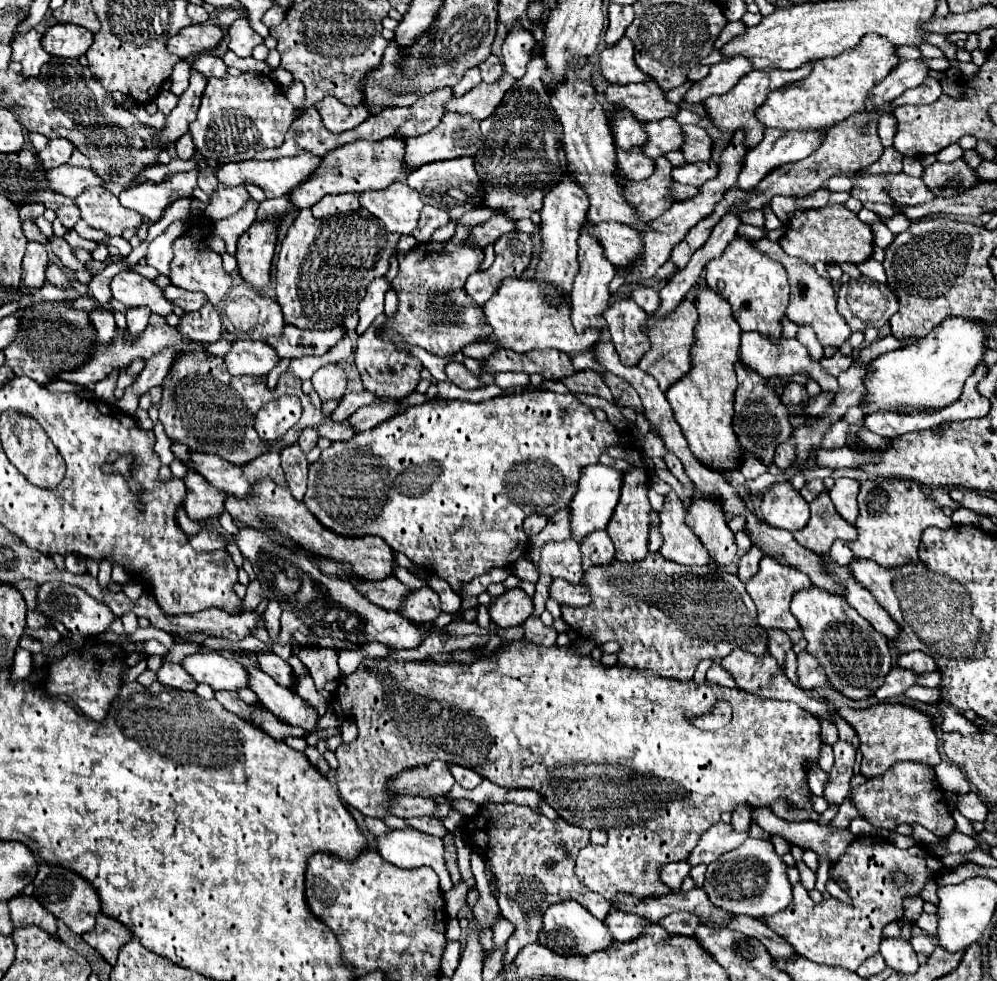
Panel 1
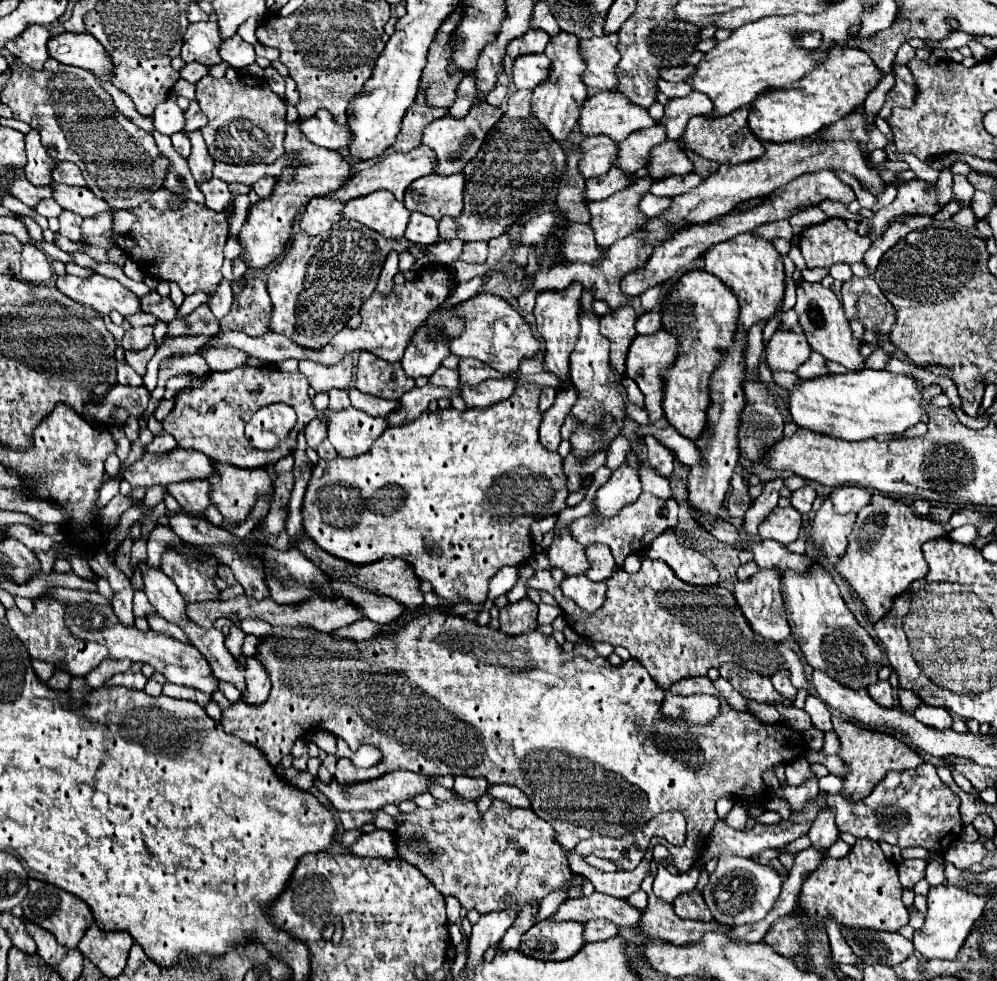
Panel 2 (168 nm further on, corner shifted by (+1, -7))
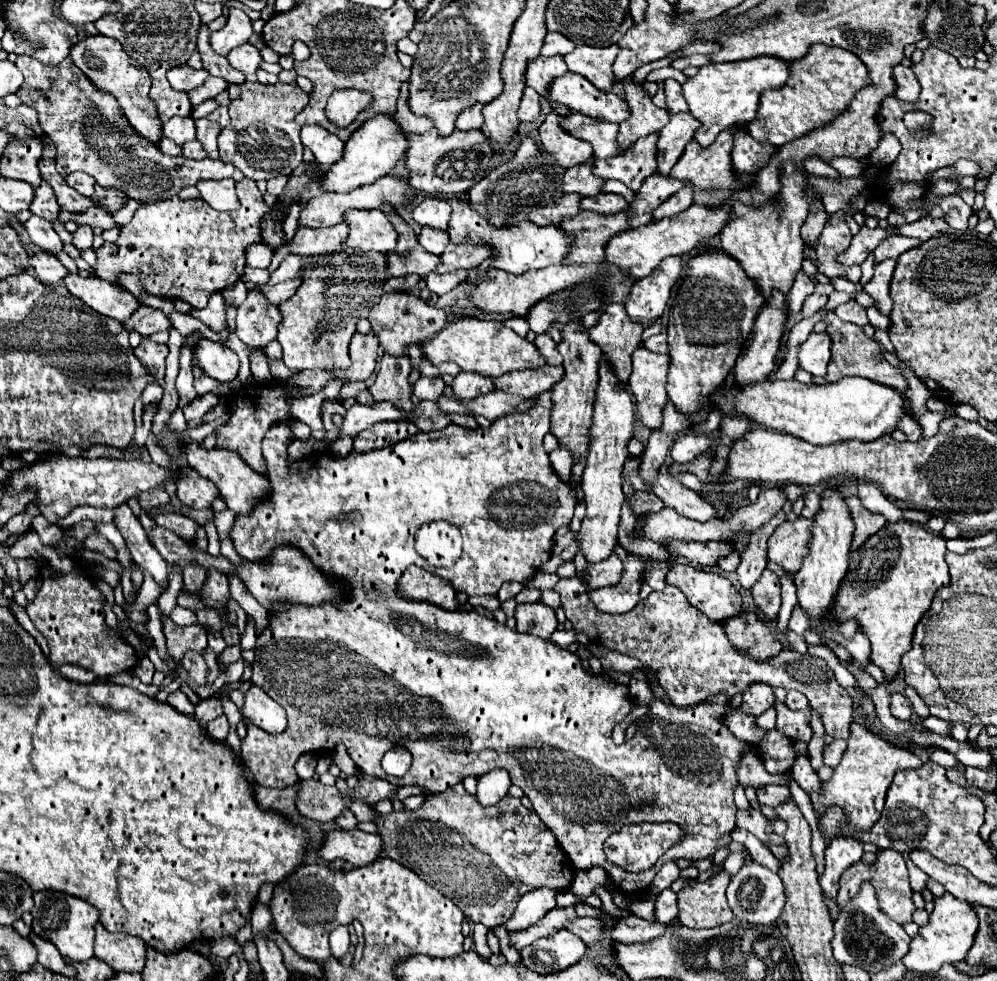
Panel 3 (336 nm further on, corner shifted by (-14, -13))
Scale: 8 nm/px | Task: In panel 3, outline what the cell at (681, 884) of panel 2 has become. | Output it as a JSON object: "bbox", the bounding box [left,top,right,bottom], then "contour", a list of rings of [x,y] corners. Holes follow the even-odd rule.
{"bbox":[655,890,677,924],"contour":[[[663,890],[655,900],[655,920],[669,924],[677,916],[677,896],[671,890]]]}

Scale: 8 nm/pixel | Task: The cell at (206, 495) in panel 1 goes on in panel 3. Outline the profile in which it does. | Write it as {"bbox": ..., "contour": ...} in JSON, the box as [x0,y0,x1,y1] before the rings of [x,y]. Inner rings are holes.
{"bbox":[177,466,219,510],"contour":[[[185,466],[183,468],[183,480],[177,480],[177,498],[191,508],[203,510],[203,508],[211,508],[211,502],[219,496],[215,484],[211,484],[211,480],[199,476],[199,472],[195,472],[193,468]]]}

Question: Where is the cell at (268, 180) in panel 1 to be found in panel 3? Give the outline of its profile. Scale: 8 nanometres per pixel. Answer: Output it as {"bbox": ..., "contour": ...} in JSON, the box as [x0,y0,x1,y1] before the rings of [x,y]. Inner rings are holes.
{"bbox":[267,174,289,194],"contour":[[[283,174],[273,176],[271,180],[267,180],[267,192],[269,194],[281,194],[283,188],[287,186],[287,180],[289,180],[289,176],[283,176]]]}

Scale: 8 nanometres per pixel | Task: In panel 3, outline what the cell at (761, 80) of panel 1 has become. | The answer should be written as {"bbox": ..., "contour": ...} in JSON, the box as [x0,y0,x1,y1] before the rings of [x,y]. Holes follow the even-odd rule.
{"bbox":[669,128,741,190],"contour":[[[731,128],[723,130],[709,148],[699,148],[691,140],[669,176],[689,182],[699,190],[737,190],[741,184],[735,180],[737,176],[731,168],[731,136]]]}

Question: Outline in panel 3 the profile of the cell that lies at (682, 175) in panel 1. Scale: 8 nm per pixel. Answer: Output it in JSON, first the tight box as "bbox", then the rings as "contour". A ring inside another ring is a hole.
{"bbox":[651,186,693,222],"contour":[[[683,186],[675,196],[671,196],[667,202],[663,202],[659,208],[655,208],[651,222],[663,220],[663,218],[669,218],[669,216],[675,216],[675,214],[687,210],[691,206],[691,202],[693,202],[693,188]]]}

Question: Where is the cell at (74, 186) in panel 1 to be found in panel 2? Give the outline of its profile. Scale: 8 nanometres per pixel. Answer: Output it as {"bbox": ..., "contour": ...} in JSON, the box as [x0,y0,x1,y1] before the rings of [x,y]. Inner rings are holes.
{"bbox":[6,178,54,208],"contour":[[[18,178],[18,180],[10,182],[6,188],[10,190],[12,196],[16,196],[18,200],[22,200],[30,208],[34,208],[40,200],[54,196],[52,186],[32,186],[26,178]]]}

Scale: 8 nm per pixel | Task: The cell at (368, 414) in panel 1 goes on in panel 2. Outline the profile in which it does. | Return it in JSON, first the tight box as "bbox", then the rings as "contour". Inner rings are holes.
{"bbox":[386,386,460,426],"contour":[[[422,386],[422,388],[412,388],[408,390],[408,394],[404,394],[400,398],[400,406],[398,410],[390,412],[386,416],[386,422],[388,426],[402,426],[402,424],[408,424],[412,420],[416,420],[424,410],[428,410],[428,404],[432,400],[438,400],[438,398],[450,398],[454,394],[460,394],[458,388],[456,390],[450,390],[450,388],[436,388],[436,386]]]}

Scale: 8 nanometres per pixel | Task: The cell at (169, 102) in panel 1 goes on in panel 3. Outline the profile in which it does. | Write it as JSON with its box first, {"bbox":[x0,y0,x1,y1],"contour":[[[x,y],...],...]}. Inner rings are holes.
{"bbox":[163,116,195,146],"contour":[[[173,116],[165,126],[163,126],[163,136],[173,140],[177,146],[185,144],[187,140],[195,140],[195,122],[193,118],[181,118]]]}

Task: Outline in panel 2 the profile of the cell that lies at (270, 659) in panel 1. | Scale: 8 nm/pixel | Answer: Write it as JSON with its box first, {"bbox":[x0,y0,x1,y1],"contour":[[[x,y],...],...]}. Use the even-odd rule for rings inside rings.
{"bbox":[244,656,270,704],"contour":[[[256,656],[246,658],[246,692],[244,702],[248,704],[262,704],[270,694],[270,676],[264,670],[264,664]]]}

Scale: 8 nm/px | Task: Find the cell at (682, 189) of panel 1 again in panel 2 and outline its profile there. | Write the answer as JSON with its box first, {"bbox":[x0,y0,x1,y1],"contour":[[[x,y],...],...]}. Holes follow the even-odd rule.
{"bbox":[640,192,672,216],"contour":[[[648,192],[648,196],[644,196],[640,204],[640,210],[646,210],[646,216],[660,216],[662,210],[668,208],[668,204],[672,204],[672,198],[658,198]]]}

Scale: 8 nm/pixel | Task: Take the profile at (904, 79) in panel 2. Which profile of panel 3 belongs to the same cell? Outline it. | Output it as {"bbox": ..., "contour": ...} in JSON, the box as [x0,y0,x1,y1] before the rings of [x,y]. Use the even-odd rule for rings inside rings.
{"bbox":[893,64,921,102],"contour":[[[897,64],[893,68],[893,80],[895,80],[895,86],[897,86],[895,96],[899,100],[913,100],[915,102],[919,98],[921,88],[919,88],[919,82],[917,82],[911,68],[905,68],[905,66]]]}

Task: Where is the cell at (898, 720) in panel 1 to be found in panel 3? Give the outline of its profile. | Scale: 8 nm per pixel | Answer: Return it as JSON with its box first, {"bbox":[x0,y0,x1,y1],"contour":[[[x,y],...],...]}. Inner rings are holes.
{"bbox":[811,724,923,842],"contour":[[[853,724],[843,760],[833,770],[833,776],[827,782],[821,784],[823,792],[811,794],[811,804],[813,804],[813,812],[815,812],[817,818],[823,816],[825,808],[841,806],[843,812],[845,812],[847,826],[853,828],[853,830],[837,828],[837,832],[831,834],[827,838],[827,842],[833,840],[833,838],[841,838],[841,836],[855,838],[855,834],[853,834],[855,830],[861,830],[861,832],[871,830],[873,824],[881,816],[881,810],[883,810],[883,804],[885,804],[885,794],[887,794],[887,788],[889,788],[895,772],[907,770],[907,768],[919,768],[919,764],[923,764],[923,762],[913,752],[909,752],[907,748],[893,746],[891,742],[873,734],[869,728],[865,728],[861,724]]]}

